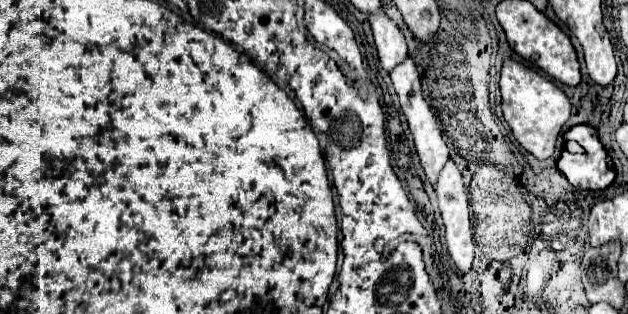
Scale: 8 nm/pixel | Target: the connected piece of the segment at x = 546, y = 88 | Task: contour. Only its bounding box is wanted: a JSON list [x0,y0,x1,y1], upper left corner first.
[500,59,572,159]

